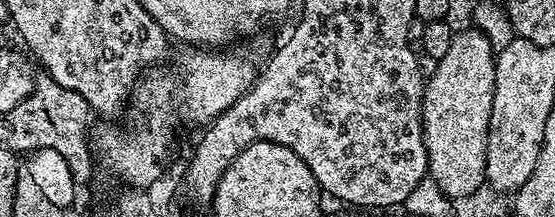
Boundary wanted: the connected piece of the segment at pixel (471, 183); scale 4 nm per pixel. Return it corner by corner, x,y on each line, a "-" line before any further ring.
475,28
451,39
444,58
435,63
434,74
427,77
422,92
422,126
429,158
427,173
451,200
476,193
486,182
487,136
490,133
492,98
495,97
496,52
485,35

